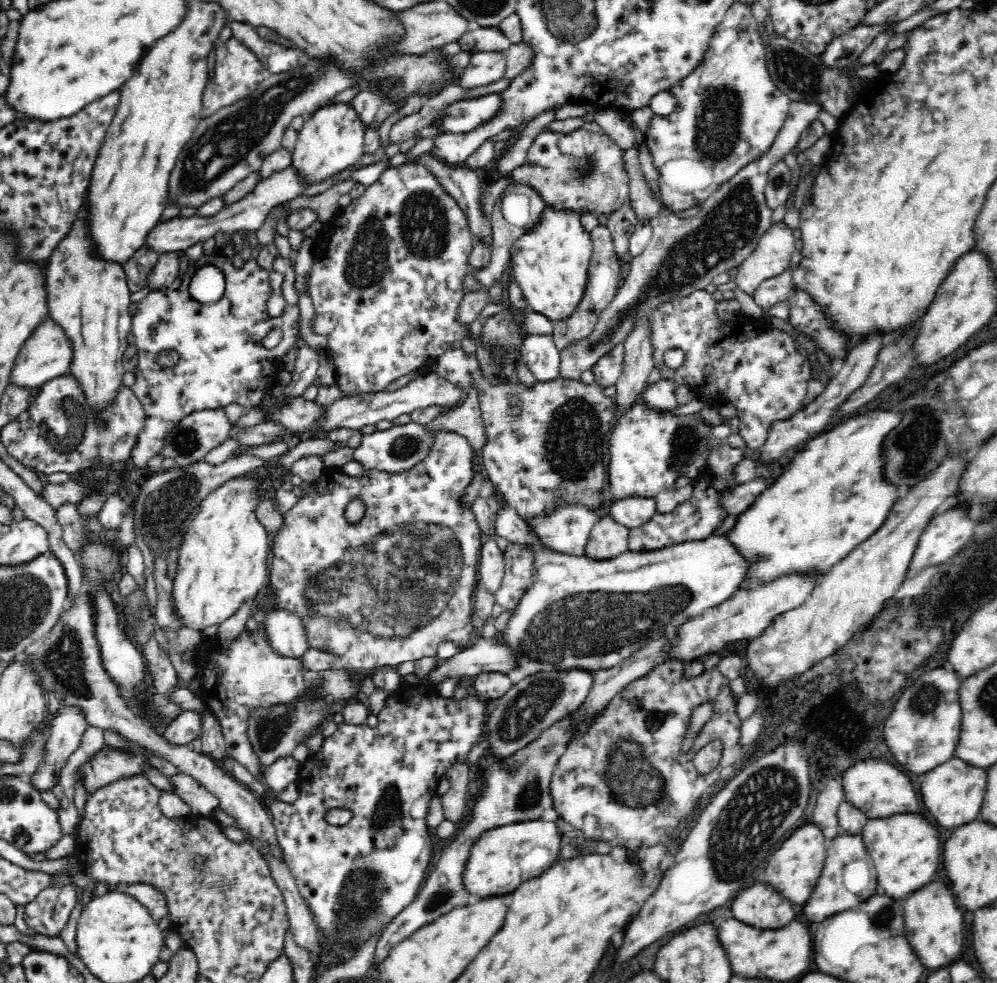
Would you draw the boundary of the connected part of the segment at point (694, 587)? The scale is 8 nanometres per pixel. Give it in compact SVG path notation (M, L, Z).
M506 507L495 516L495 534L530 554L530 584L511 611L506 630L498 632L504 636L504 642L498 646L510 650L513 658L511 670L518 669L524 676L572 670L593 673L612 668L643 648L644 644L660 638L666 630L679 627L690 617L730 599L749 578L754 564L764 559L764 556L745 556L725 533L710 535L704 540L673 544L660 551L628 550L610 560L594 560L586 555L576 556L549 548L514 507Z

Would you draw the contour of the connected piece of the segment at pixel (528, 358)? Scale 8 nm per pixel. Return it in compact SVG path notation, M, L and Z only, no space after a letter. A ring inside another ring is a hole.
M526 334L521 344L521 362L537 382L552 382L560 378L561 355L553 337Z

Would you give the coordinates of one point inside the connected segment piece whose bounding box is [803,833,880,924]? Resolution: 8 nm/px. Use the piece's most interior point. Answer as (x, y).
(830, 895)

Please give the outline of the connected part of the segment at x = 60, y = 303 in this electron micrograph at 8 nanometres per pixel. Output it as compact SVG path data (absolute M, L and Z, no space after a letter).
M89 187L84 192L82 206L75 213L70 229L66 236L54 246L54 250L46 259L45 275L48 288L48 318L54 319L64 333L73 352L69 373L78 377L82 382L82 389L86 390L86 397L90 405L104 406L115 396L116 389L123 384L125 371L122 366L122 356L129 346L126 336L131 333L131 317L128 311L130 306L131 290L122 262L106 260L97 248L97 241L93 240L92 233L92 203L90 203Z

